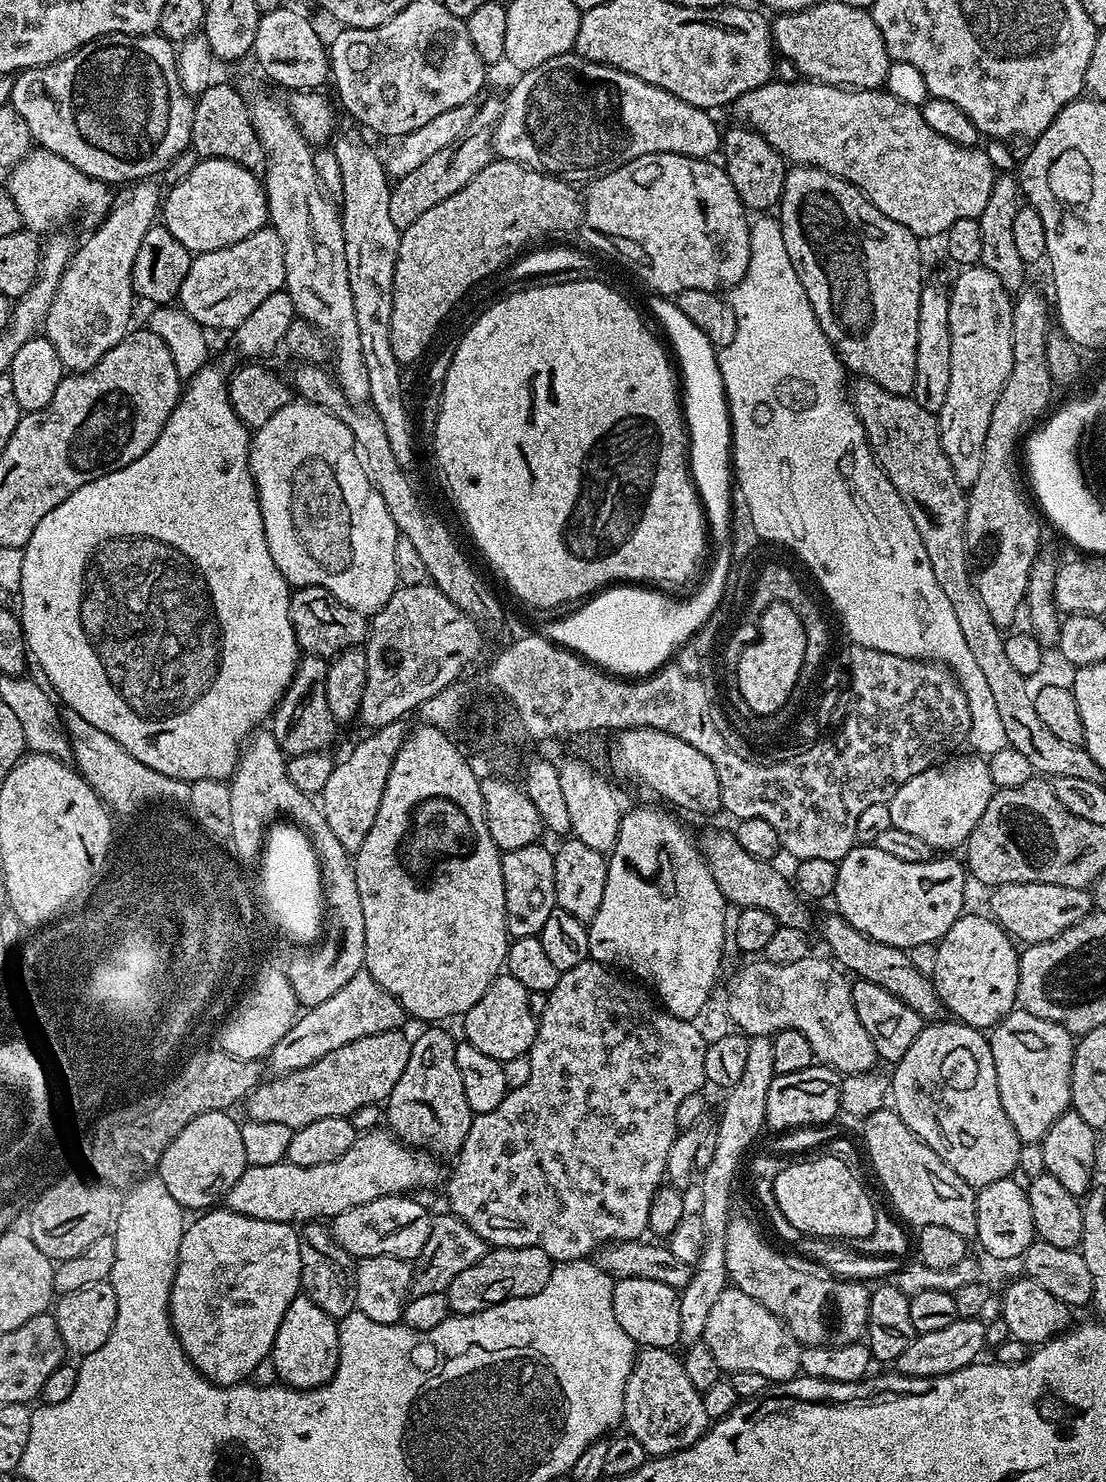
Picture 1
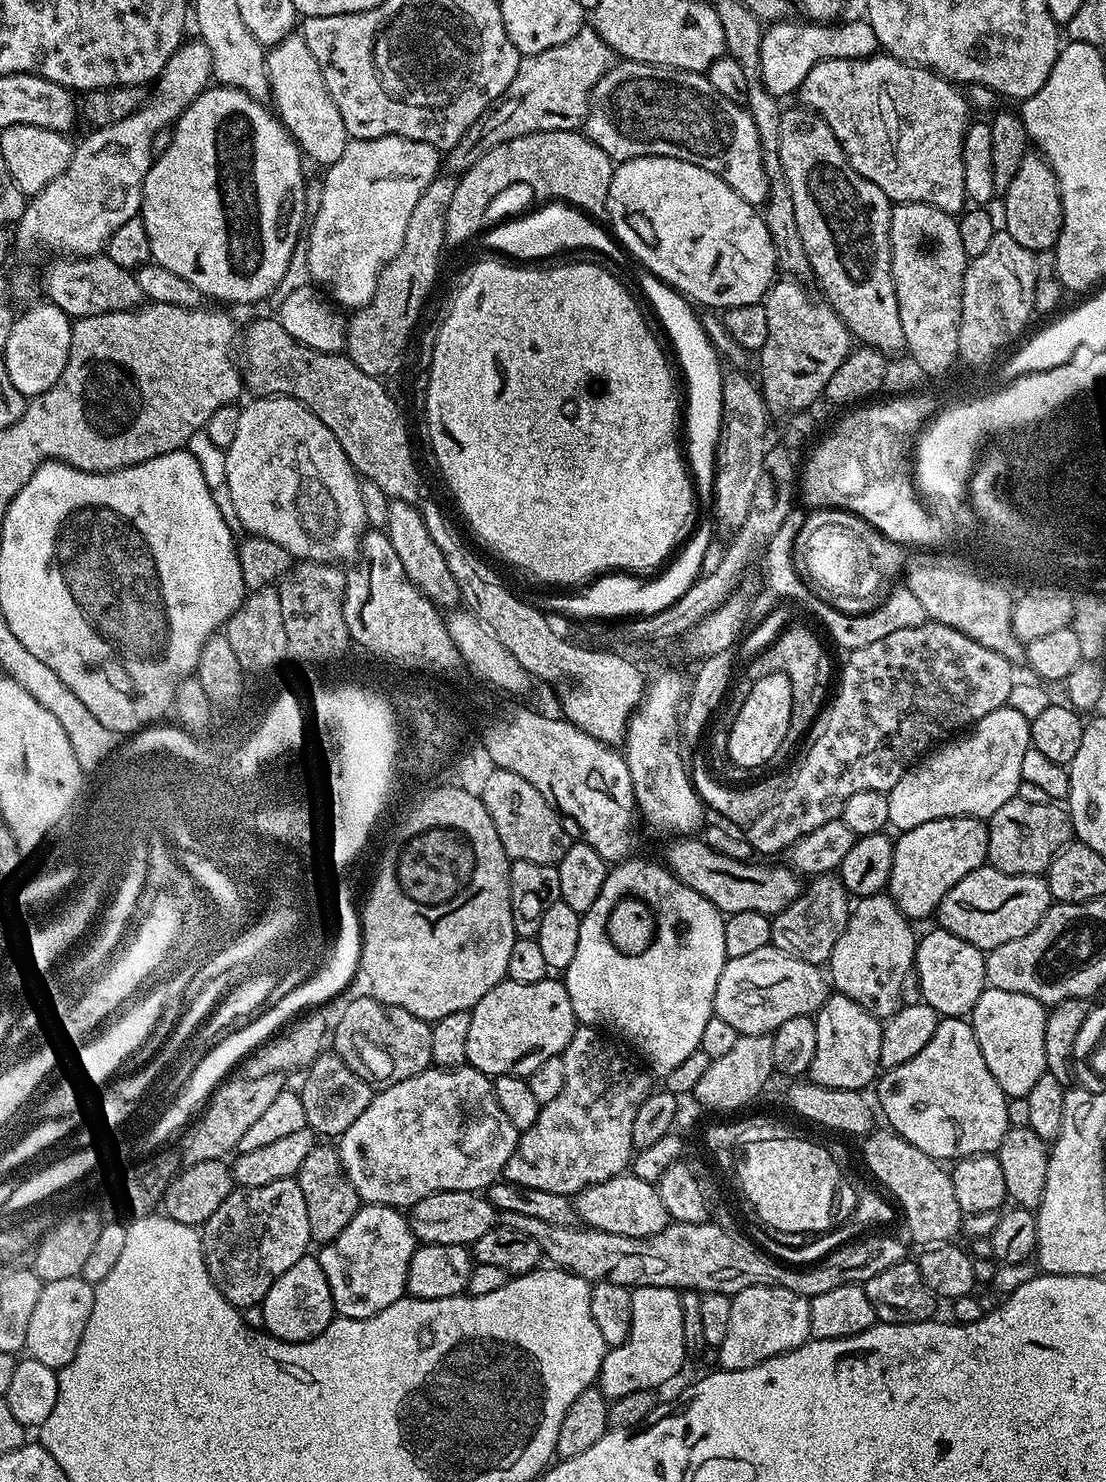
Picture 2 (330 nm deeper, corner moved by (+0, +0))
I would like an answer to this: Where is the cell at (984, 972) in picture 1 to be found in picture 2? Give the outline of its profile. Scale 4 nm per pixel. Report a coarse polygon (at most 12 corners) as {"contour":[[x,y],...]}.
{"contour":[[936,926],[919,937],[923,1003],[971,1013],[988,983],[985,953]]}

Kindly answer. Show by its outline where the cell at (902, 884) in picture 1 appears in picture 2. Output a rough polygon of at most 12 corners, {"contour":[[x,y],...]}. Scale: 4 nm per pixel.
{"contour":[[922,822],[894,840],[887,895],[924,920],[985,867],[988,825]]}

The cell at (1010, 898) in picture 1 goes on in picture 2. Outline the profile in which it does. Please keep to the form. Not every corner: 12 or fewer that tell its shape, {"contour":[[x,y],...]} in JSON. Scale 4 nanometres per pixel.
{"contour":[[985,866],[942,898],[939,927],[991,950],[1054,901],[1044,876]]}

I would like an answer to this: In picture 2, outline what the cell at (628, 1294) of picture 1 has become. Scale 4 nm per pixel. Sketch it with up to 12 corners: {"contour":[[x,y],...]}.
{"contour":[[640,1284],[605,1351],[609,1402],[660,1390],[686,1363],[680,1292]]}

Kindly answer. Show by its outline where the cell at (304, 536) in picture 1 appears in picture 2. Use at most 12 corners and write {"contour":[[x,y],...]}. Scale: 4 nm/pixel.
{"contour":[[305,404],[240,408],[234,520],[297,561],[366,531],[361,479]]}

